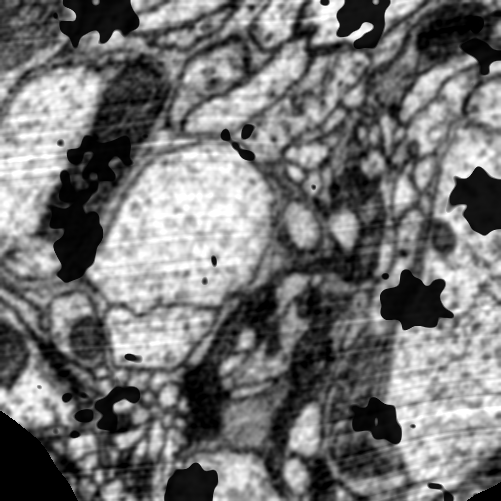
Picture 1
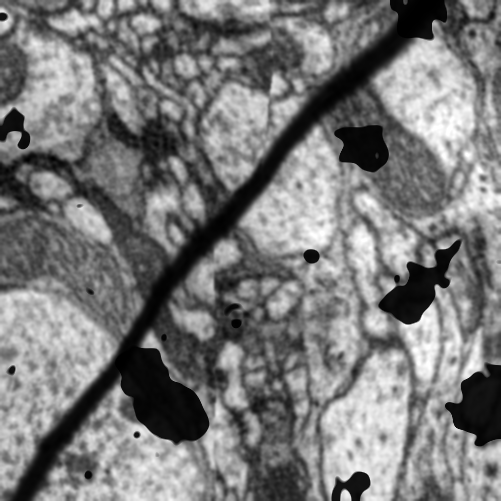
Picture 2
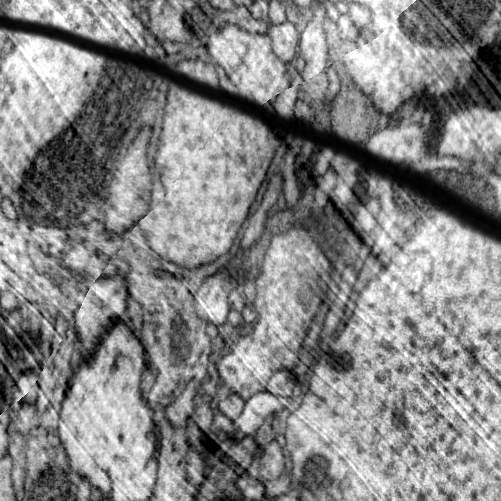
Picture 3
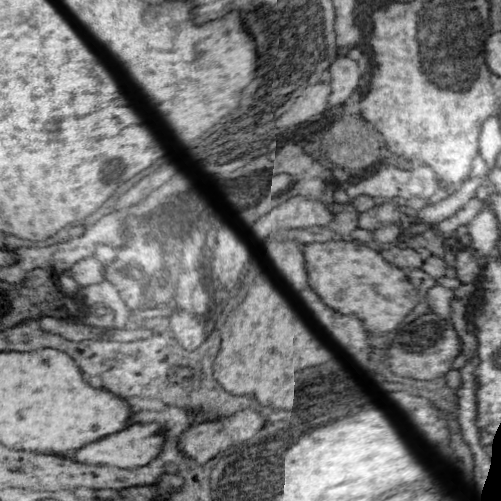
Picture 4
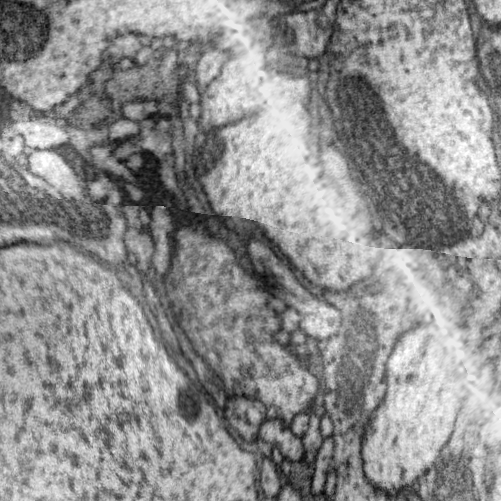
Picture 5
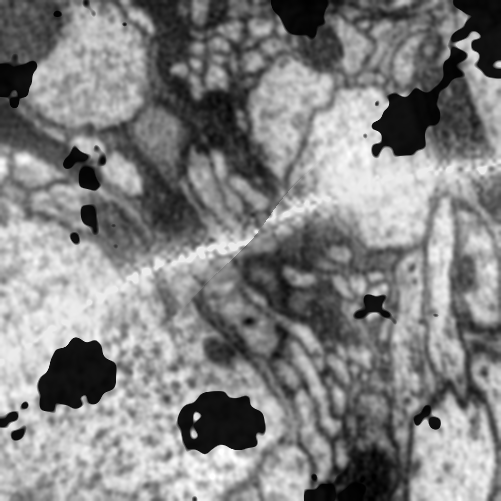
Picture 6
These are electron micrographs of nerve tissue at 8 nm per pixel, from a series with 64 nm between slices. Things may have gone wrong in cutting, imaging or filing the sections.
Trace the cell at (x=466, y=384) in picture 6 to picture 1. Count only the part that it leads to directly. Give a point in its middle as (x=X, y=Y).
(x=219, y=114)

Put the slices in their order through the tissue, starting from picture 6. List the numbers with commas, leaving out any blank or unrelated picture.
6, 1, 2, 4, 3, 5

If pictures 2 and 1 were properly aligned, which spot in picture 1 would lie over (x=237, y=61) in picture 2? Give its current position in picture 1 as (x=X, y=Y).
(x=96, y=365)

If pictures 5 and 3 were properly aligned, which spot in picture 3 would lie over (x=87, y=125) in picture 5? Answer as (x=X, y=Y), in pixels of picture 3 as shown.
(x=351, y=132)

